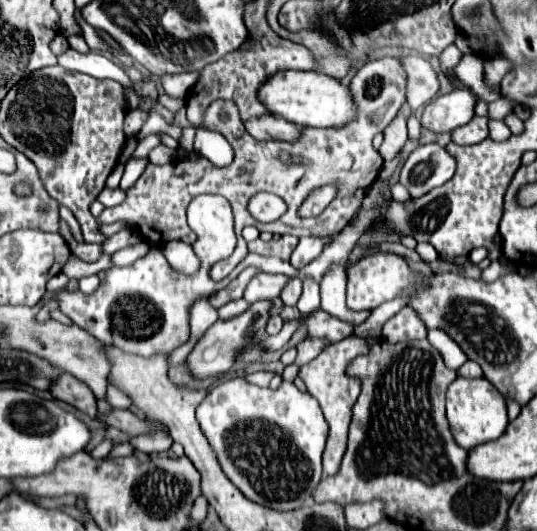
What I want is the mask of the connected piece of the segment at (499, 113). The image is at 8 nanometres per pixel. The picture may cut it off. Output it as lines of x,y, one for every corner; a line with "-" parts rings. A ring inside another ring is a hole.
504,98
504,100
494,100
488,104
488,118
490,120
504,120
506,114
510,114
510,100

